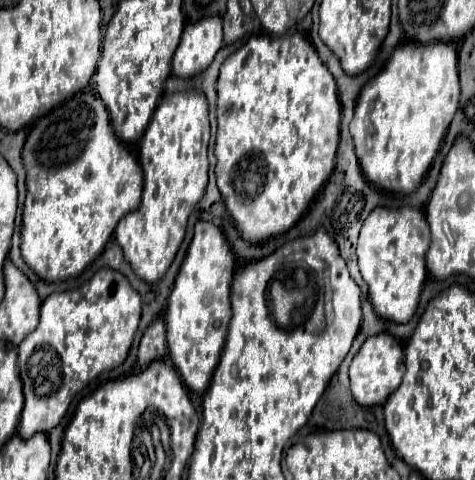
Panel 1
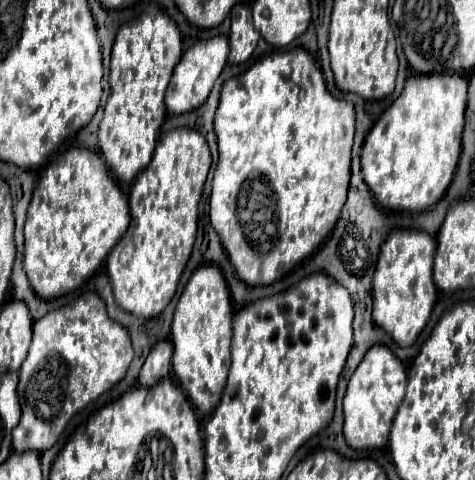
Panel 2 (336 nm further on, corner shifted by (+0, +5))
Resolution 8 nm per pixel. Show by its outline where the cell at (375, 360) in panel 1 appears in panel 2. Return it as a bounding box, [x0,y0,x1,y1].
[344,345,406,449]

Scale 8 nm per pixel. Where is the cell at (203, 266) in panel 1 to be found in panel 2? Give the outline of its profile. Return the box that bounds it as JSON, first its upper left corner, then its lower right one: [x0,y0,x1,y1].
[172,265,234,415]

